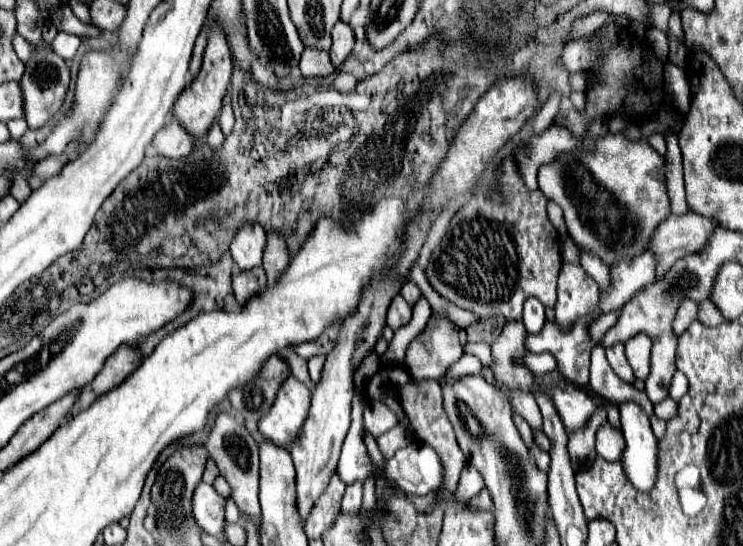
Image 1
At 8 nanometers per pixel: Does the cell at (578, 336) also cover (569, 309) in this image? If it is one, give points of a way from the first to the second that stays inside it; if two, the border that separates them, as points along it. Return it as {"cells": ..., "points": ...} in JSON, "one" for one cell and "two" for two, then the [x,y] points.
{"cells":"two","points":[[555,320],[558,322],[561,330],[567,332],[576,321],[596,315]]}

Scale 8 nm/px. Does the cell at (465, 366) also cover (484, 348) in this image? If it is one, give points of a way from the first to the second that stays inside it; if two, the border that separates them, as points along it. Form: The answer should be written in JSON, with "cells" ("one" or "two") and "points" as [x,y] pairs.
{"cells":"two","points":[[463,353],[476,355],[476,357],[478,357],[478,359],[480,359],[480,361],[482,361],[482,363],[485,366]]}

